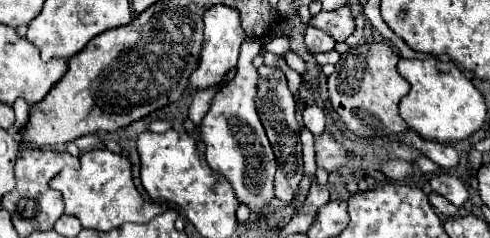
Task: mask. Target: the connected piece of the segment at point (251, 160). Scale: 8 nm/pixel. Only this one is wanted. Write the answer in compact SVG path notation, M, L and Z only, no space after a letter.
M247 37L241 45L239 65L235 79L223 87L211 101L209 111L201 119L201 125L195 129L195 139L205 143L207 163L219 171L233 187L237 201L247 205L251 213L263 215L271 201L275 199L275 171L277 159L273 155L271 143L265 135L265 129L255 111L255 87L257 87L257 69L251 65L253 57L261 51L261 41Z

